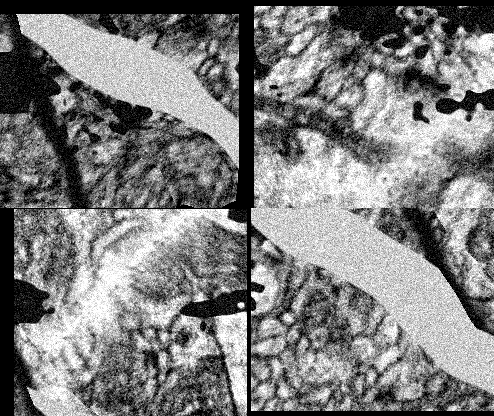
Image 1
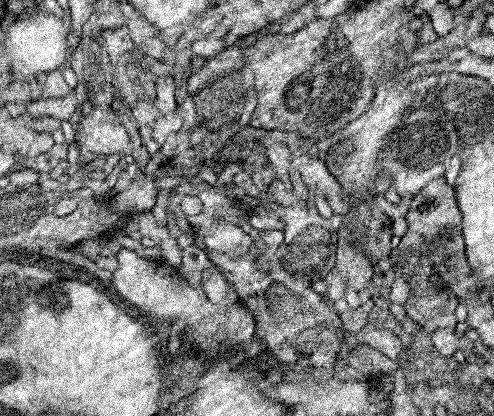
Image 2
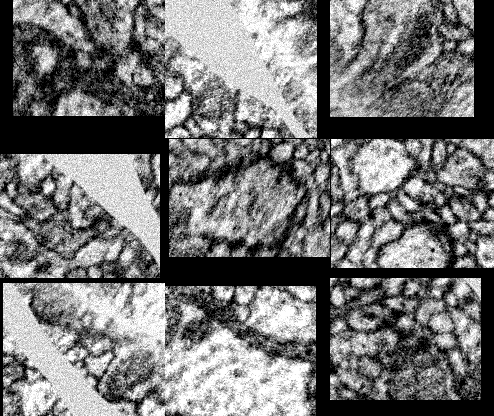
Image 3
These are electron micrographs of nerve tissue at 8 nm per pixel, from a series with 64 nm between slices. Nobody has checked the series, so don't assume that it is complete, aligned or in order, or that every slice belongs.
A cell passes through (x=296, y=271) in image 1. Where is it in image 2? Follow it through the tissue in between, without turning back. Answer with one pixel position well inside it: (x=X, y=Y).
(x=81, y=8)

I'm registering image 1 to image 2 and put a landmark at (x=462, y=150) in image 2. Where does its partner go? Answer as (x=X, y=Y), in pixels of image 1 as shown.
(x=199, y=278)

